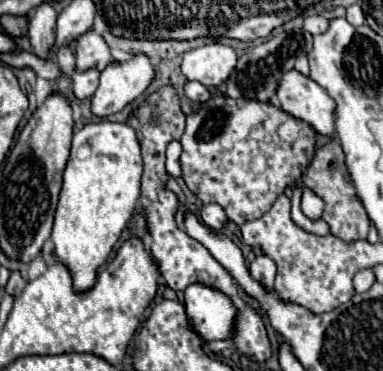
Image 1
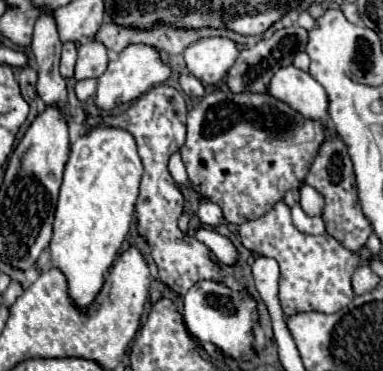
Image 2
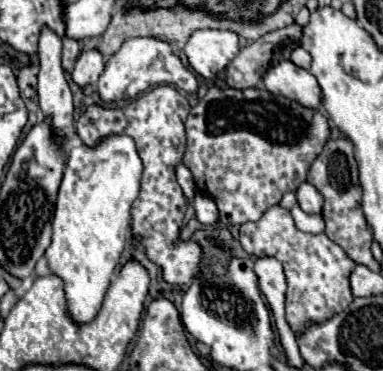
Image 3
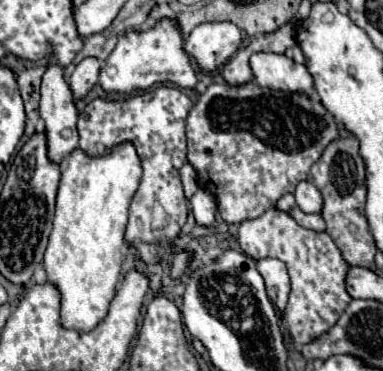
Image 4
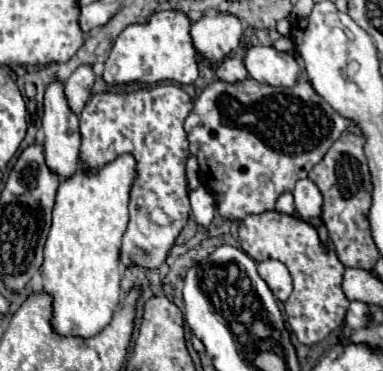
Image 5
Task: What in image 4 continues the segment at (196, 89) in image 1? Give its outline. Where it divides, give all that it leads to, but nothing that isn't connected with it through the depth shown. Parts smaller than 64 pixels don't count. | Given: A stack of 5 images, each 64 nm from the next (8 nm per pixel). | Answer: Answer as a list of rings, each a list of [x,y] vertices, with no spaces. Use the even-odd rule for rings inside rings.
[[[160,20],[148,32],[130,32],[122,36],[108,56],[106,64],[100,70],[98,84],[104,92],[118,92],[130,94],[134,90],[146,90],[154,84],[172,82],[180,88],[194,88],[196,86],[196,72],[190,64],[188,54],[182,48],[182,36],[172,20]]]

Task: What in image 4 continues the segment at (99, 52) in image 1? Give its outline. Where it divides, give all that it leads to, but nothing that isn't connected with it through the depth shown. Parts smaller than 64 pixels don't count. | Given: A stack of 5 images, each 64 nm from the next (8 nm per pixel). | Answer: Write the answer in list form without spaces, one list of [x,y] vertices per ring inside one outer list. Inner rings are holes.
[[[88,56],[80,64],[76,64],[76,70],[70,76],[70,88],[72,88],[74,100],[80,100],[82,96],[86,96],[92,90],[92,86],[98,82],[100,66],[102,66],[102,62],[92,56]]]

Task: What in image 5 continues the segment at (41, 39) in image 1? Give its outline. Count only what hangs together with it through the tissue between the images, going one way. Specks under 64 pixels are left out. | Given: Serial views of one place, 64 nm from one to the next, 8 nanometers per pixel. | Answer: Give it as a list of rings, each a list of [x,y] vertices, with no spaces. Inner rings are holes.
[[[60,80],[50,82],[44,92],[44,114],[42,114],[42,128],[44,128],[44,156],[46,164],[52,172],[62,178],[72,176],[78,168],[78,152],[80,152],[80,130],[78,130],[78,116],[70,110],[64,84]]]

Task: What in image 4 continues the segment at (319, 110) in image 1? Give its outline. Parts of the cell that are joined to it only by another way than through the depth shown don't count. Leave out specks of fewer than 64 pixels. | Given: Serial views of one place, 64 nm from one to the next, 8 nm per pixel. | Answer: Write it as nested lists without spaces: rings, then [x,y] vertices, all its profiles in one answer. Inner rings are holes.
[[[258,52],[252,54],[250,66],[254,70],[256,82],[264,88],[280,92],[298,92],[304,96],[312,96],[314,92],[314,80],[310,72],[288,56]]]

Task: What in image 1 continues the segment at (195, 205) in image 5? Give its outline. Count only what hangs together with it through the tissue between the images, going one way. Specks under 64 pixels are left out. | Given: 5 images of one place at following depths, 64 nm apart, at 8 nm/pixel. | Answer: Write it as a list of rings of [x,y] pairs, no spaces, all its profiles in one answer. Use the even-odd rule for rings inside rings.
[[[206,204],[206,206],[202,208],[202,212],[200,212],[200,218],[204,220],[206,226],[210,226],[210,228],[216,230],[216,232],[222,230],[224,224],[228,222],[226,212],[224,212],[222,206],[218,206],[218,204]]]

